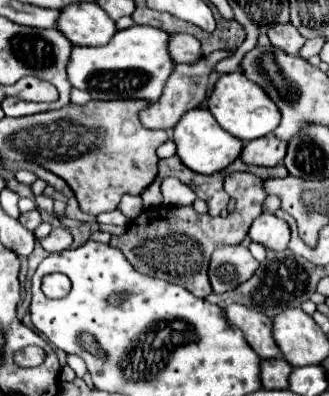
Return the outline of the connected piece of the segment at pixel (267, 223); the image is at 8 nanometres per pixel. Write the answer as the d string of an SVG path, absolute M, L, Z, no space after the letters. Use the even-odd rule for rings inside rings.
M262 213L252 221L252 227L248 231L248 237L254 243L260 243L272 251L284 251L288 245L290 229L284 219L278 219L276 215Z

